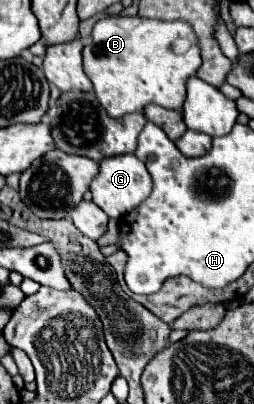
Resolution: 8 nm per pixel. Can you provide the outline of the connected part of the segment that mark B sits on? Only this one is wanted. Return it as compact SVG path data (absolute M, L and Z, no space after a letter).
M104 17L92 29L92 43L82 49L84 73L94 85L96 99L108 111L110 117L124 117L134 111L144 111L146 105L156 103L166 109L182 111L186 101L186 81L194 77L202 65L200 47L190 25L182 21L162 23L142 17Z

